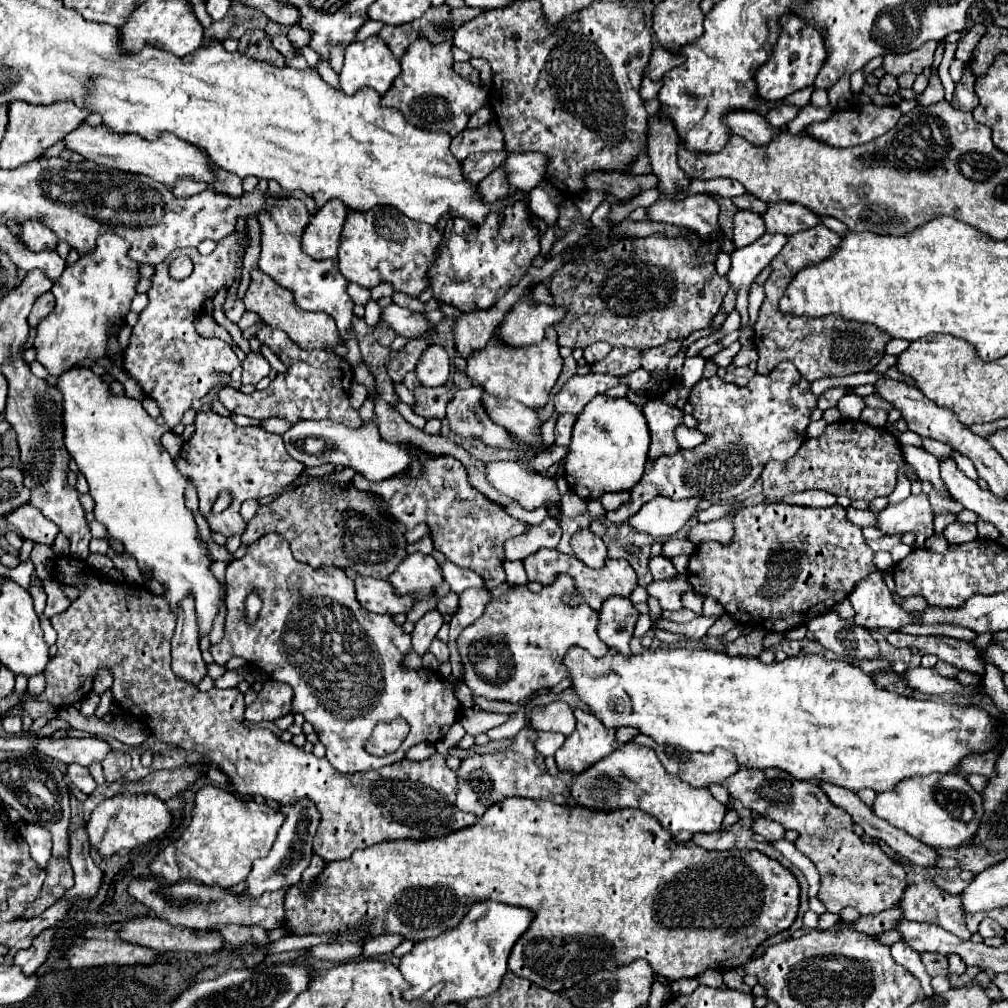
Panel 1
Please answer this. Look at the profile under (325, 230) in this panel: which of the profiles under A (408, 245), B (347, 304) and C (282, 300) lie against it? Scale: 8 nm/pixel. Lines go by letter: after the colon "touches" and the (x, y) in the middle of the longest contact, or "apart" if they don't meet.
A: touches (340, 233)
B: touches (305, 251)
C: apart

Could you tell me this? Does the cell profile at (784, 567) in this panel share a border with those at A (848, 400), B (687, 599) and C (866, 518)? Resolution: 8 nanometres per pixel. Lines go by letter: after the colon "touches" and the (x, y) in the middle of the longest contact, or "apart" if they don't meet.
A: apart
B: touches (698, 593)
C: touches (851, 521)

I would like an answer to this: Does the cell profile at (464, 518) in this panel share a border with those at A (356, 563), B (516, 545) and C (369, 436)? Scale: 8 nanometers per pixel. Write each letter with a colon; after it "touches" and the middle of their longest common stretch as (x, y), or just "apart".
A: touches (363, 490)
B: touches (510, 538)
C: touches (381, 479)

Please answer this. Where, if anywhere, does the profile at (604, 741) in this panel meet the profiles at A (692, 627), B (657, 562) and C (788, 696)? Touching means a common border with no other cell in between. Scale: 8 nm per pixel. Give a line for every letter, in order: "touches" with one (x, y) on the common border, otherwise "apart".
A: apart
B: apart
C: touches (600, 720)

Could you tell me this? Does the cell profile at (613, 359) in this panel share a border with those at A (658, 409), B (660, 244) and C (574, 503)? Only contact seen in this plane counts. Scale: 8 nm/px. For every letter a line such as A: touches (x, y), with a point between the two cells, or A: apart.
A: apart
B: touches (627, 347)
C: apart

